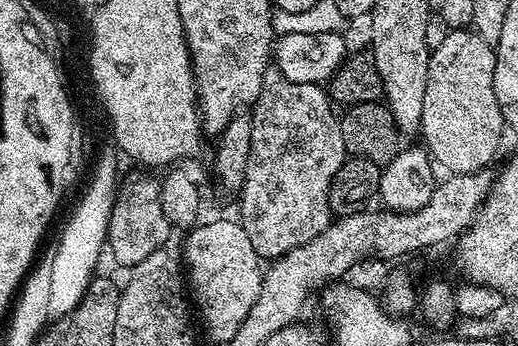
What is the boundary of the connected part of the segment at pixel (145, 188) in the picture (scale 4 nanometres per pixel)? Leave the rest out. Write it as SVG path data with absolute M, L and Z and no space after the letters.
M134 172L130 177L123 179L117 186L114 198L114 205L111 208L111 216L108 218L106 244L108 252L114 255L114 260L118 264L123 264L126 270L136 267L148 254L152 254L157 248L163 247L166 240L172 235L172 229L168 218L164 218L164 210L160 206L160 183L150 176L145 176L142 172Z

